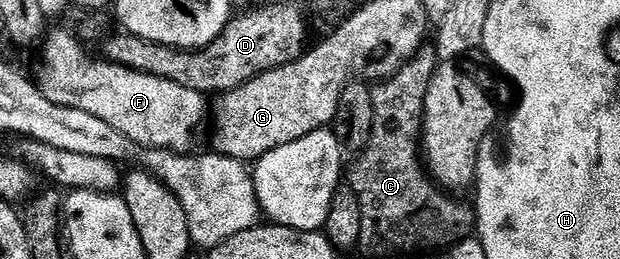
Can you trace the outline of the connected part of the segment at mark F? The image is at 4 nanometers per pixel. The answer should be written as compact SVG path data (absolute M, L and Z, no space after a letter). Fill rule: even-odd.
M72 31L53 32L44 37L41 48L41 80L39 87L41 93L48 100L59 106L67 106L75 110L87 110L87 114L95 114L95 118L101 118L107 122L107 126L113 126L127 138L131 138L136 144L145 148L163 148L166 152L188 153L193 144L193 135L201 124L201 119L206 119L206 97L195 90L187 90L187 86L179 86L175 82L165 80L162 76L152 76L146 72L137 72L134 68L124 68L122 64L106 62L104 59L92 60L85 56L82 41Z

